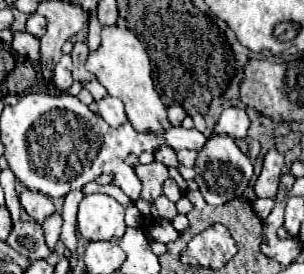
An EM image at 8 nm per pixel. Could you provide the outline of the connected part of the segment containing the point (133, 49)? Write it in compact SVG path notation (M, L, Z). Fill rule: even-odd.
M124 24L104 26L100 36L102 36L100 48L90 50L86 56L86 70L90 70L98 78L98 82L108 90L110 96L116 96L124 102L126 118L134 130L138 130L138 132L166 130L170 124L166 122L166 108L154 90L152 64L150 64L146 48L140 44L136 34L132 30L128 30Z

